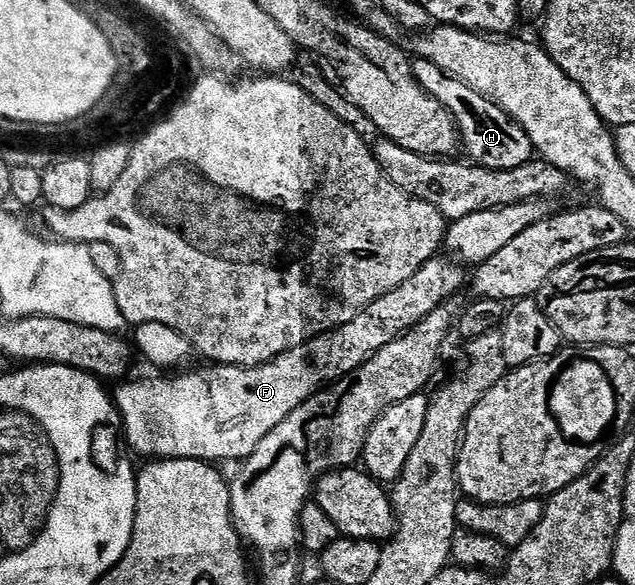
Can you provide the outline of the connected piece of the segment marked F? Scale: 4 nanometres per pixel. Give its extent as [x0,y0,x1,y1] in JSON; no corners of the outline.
[112,257,468,464]

